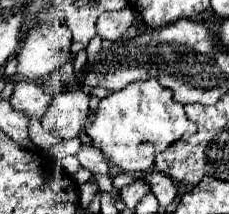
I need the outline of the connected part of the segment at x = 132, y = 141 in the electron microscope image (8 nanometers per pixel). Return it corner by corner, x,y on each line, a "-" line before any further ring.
151,78
147,82
133,82
103,98
95,110
95,120
85,128
85,132
93,140
93,146
123,172
149,172
153,170
155,156
191,128
183,104
175,102
173,92

